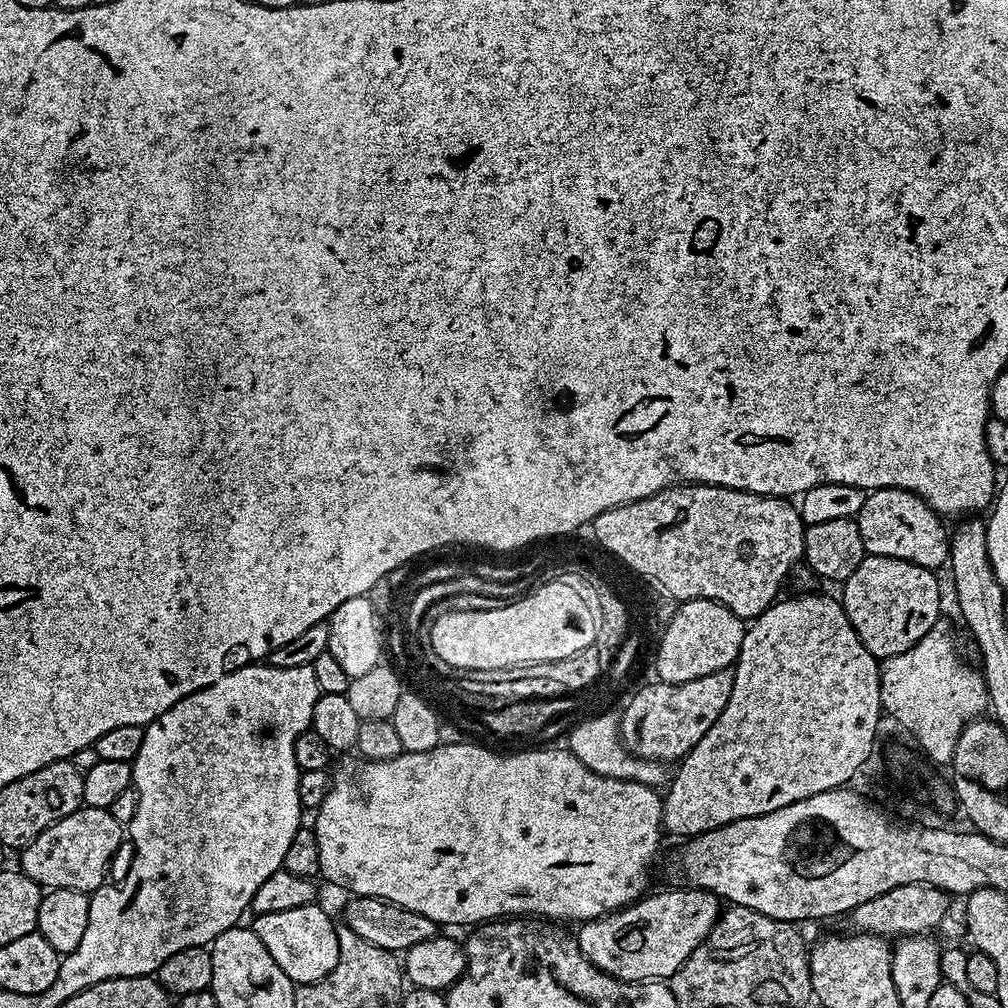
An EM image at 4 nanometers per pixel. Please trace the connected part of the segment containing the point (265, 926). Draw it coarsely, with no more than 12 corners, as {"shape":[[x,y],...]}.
{"shape":[[313,902],[251,921],[293,984],[338,966],[337,925]]}

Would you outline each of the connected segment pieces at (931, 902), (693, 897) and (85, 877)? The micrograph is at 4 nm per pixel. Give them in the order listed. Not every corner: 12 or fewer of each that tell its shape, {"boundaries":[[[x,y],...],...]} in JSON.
{"boundaries":[[[903,884],[846,920],[883,938],[935,933],[949,893]],[[672,886],[586,920],[582,954],[615,980],[671,978],[720,919]],[[82,806],[19,849],[41,889],[91,894],[125,829]]]}

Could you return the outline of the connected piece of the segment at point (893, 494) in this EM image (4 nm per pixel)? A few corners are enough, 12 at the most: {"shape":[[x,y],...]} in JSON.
{"shape":[[877,488],[854,517],[870,556],[940,570],[950,532],[913,492]]}

